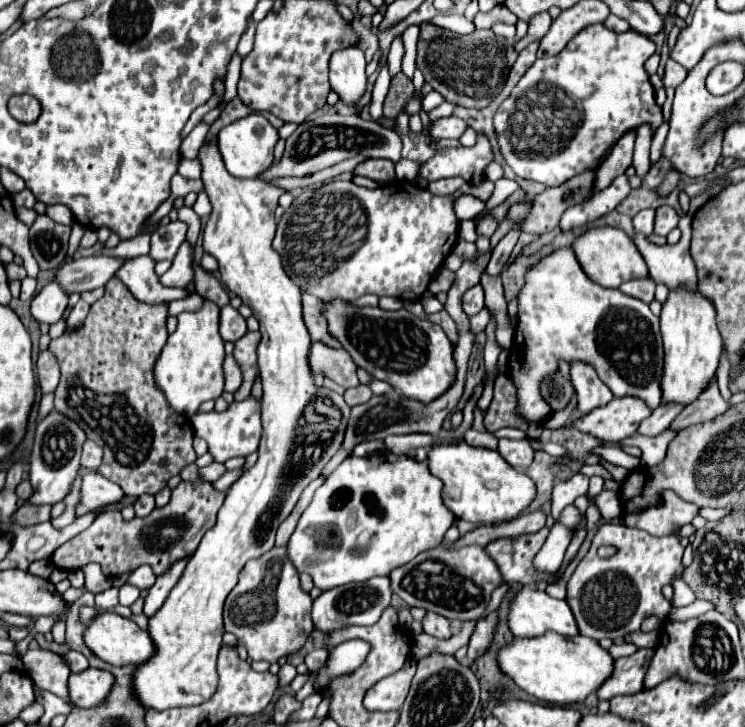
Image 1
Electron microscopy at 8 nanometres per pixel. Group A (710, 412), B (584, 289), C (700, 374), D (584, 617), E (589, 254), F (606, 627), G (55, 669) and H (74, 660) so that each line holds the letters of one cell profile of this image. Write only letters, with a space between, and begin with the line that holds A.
A
B
C
D F
E
G
H

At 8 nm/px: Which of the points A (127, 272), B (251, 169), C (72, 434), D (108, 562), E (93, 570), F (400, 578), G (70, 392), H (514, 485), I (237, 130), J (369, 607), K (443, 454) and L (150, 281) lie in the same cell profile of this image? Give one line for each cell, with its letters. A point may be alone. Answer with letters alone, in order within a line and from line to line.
A L
B I
C
D
E
F
G
H K
J

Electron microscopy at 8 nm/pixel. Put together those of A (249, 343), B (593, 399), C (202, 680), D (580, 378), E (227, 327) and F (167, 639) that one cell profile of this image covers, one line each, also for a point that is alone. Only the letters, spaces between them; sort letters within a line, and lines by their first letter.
A
B D
C F
E

